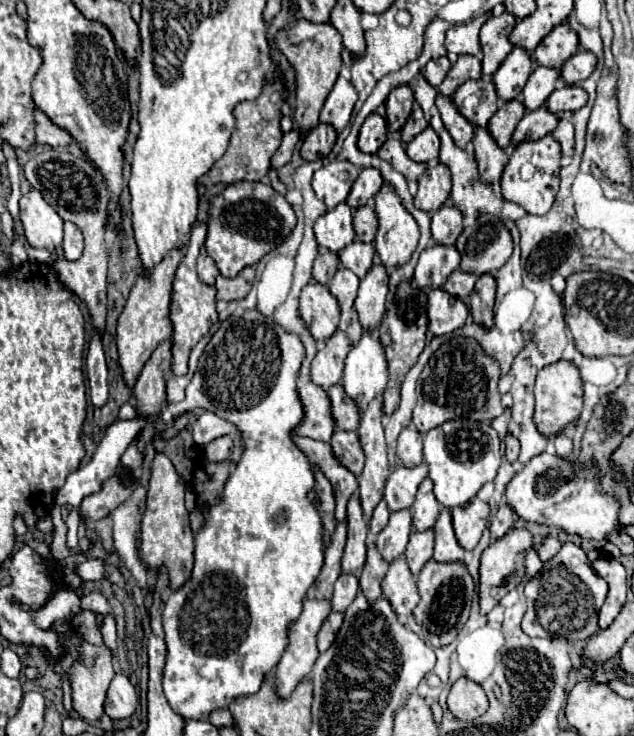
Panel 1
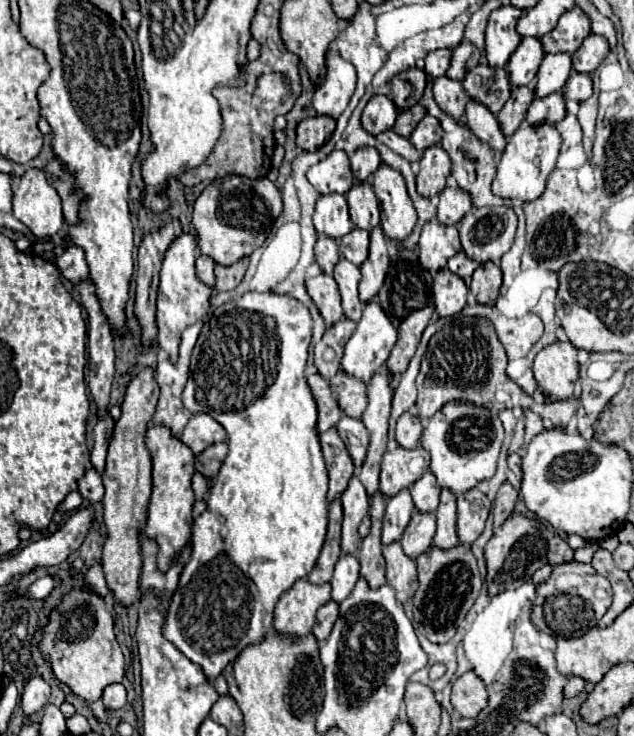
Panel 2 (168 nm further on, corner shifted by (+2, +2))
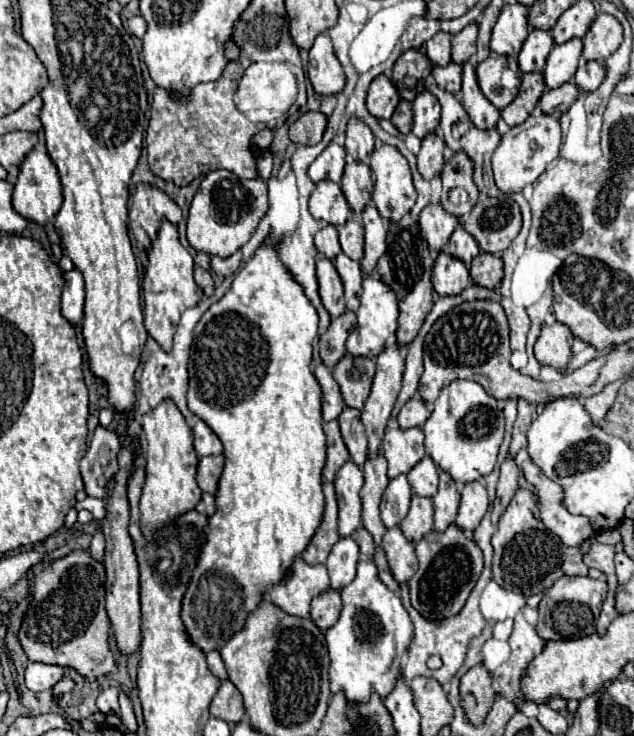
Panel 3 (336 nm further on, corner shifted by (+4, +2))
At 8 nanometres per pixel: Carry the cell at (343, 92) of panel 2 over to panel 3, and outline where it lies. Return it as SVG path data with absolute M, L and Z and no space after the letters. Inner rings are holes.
M320 33L310 47L308 77L314 91L320 95L336 95L344 87L344 71L334 55L332 41L326 33Z

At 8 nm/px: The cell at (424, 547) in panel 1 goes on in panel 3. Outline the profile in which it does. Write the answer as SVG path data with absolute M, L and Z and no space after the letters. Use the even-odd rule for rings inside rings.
M412 495L408 515L402 519L400 527L404 535L412 541L420 541L434 523L434 511L432 511L432 499L424 499L418 495Z

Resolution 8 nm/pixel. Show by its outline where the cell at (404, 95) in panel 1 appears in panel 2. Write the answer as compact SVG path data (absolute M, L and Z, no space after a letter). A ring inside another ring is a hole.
M412 67L390 79L388 99L394 101L398 111L408 111L422 99L424 87L426 87L426 73Z

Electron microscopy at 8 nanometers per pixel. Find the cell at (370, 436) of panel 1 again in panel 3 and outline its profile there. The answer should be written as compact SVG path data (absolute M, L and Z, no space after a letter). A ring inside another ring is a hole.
M398 343L386 345L384 351L376 357L376 377L372 383L370 397L362 409L362 423L366 427L368 443L370 443L370 457L376 457L380 439L384 437L384 429L388 417L394 409L396 397L402 387L402 373L404 373L404 355Z

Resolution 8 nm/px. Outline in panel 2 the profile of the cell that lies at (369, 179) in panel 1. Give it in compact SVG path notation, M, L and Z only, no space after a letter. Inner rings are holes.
M372 147L358 149L358 151L350 157L350 163L352 163L352 175L354 175L354 181L356 181L356 183L368 181L368 177L382 165L378 151L372 149Z

